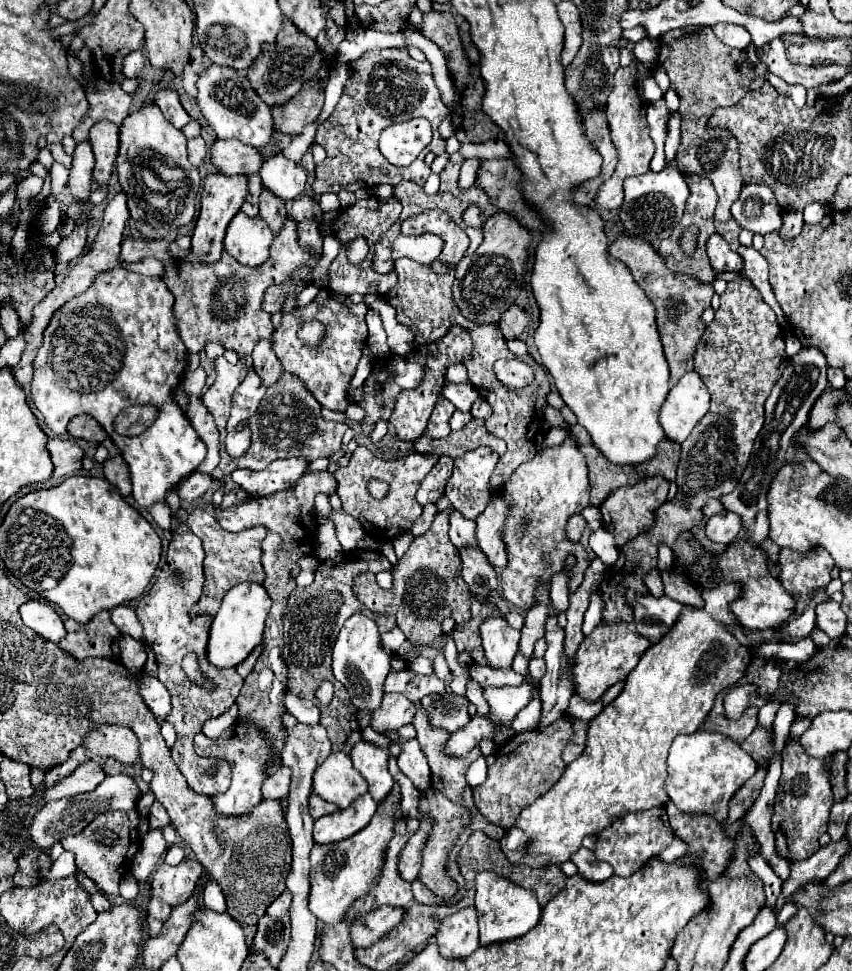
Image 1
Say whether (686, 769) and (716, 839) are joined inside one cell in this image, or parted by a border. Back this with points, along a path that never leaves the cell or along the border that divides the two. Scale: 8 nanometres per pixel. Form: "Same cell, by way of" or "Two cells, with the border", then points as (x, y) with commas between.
Two cells, with the border (669, 800), (680, 811), (710, 814), (716, 821), (724, 823)

